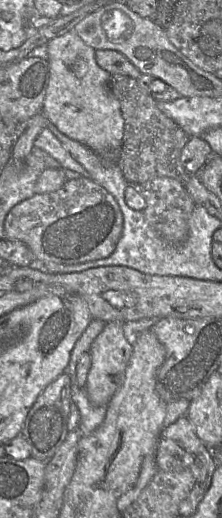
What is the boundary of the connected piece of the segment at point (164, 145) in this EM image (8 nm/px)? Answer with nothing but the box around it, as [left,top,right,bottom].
[108,74,190,185]

